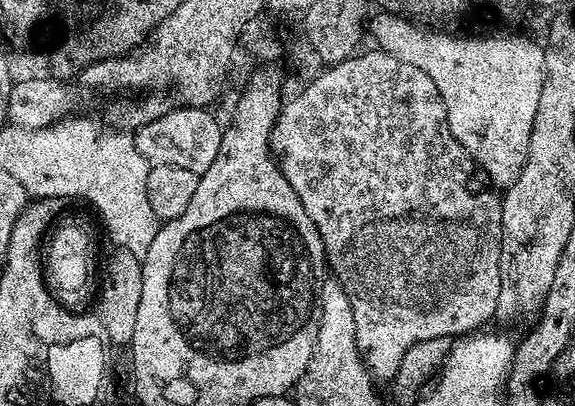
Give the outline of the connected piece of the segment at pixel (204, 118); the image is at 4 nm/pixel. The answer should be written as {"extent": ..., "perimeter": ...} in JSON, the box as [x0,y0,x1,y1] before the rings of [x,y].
{"extent":[135,105,224,174],"perimeter":[[[186,105],[167,110],[162,116],[158,116],[158,120],[150,120],[150,124],[135,131],[137,152],[152,166],[187,168],[195,174],[204,174],[206,168],[214,164],[214,156],[218,156],[224,135],[222,122],[212,112],[203,106]]]}

